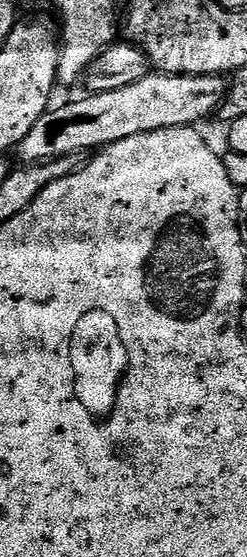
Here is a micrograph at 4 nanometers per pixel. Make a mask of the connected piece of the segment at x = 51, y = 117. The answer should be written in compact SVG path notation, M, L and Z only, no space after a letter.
M151 72L140 84L132 84L128 88L120 88L116 92L87 93L86 98L78 98L75 102L66 102L63 106L55 105L46 111L36 124L32 124L32 132L24 136L24 140L16 147L16 154L26 164L50 162L53 158L69 158L85 155L85 150L97 152L111 146L113 142L128 140L128 136L140 136L157 130L167 130L177 126L197 127L206 117L213 115L226 98L228 82L225 77L205 74L193 78L191 74L159 74Z

